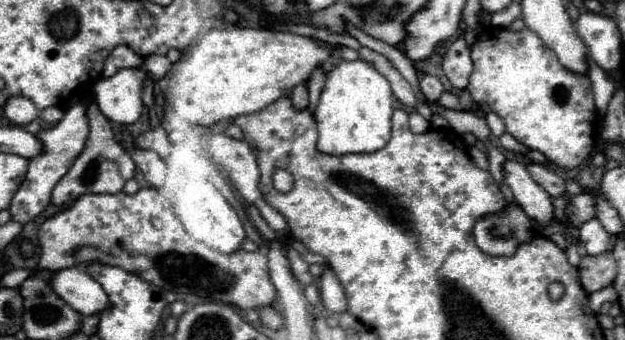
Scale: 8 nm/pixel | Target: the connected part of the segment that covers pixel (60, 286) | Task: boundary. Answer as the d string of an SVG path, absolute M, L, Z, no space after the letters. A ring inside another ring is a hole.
M65 268L55 272L53 290L79 314L93 316L111 306L105 290L81 268Z

